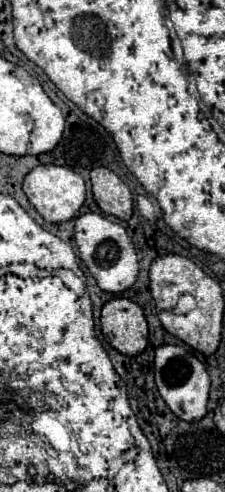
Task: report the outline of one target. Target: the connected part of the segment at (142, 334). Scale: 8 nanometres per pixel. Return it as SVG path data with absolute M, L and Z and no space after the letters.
M114 298L102 306L100 328L106 342L124 356L136 356L148 344L144 312L128 298Z

